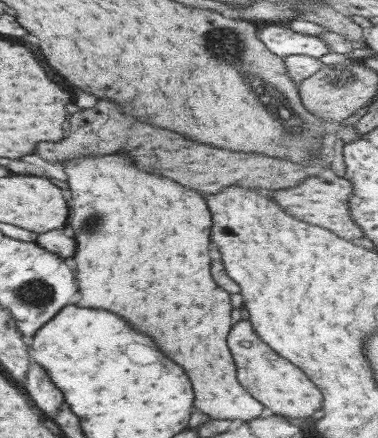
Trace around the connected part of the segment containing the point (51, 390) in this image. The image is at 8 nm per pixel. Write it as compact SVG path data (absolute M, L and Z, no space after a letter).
M34 362L30 364L27 374L25 388L29 396L35 400L35 404L45 412L45 414L57 414L57 410L63 404L63 394L51 384L49 376L41 366Z

